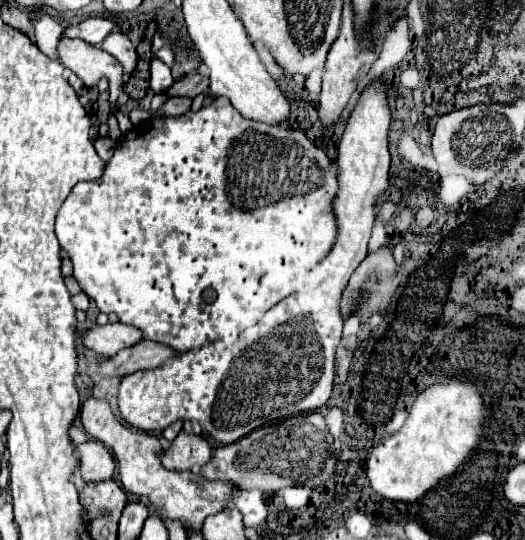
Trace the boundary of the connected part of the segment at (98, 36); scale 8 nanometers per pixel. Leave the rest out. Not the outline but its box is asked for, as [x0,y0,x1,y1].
[64,18,116,46]

